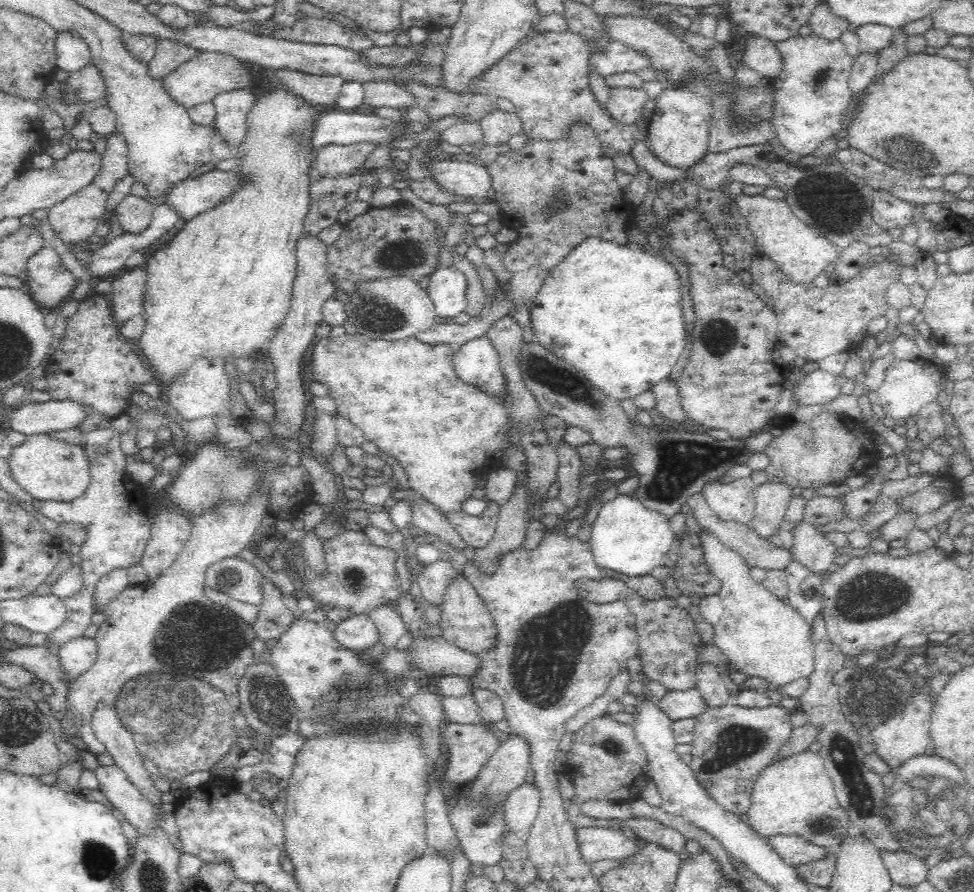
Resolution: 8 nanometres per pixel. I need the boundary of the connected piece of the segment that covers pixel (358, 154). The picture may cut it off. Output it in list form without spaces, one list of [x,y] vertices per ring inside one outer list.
[[[369,142],[342,145],[328,144],[316,149],[314,171],[319,178],[344,178],[352,176],[373,152],[375,146]]]

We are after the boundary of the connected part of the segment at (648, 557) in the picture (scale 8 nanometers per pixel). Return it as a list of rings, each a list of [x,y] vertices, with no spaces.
[[[618,495],[602,504],[592,524],[591,546],[593,557],[600,568],[612,570],[628,577],[649,575],[654,568],[667,562],[666,553],[675,542],[668,518],[645,507],[640,500]]]

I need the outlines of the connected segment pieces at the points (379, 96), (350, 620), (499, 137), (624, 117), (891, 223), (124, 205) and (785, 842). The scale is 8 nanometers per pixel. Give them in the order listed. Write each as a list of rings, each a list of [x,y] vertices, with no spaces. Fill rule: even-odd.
[[[364,82],[365,109],[391,107],[404,109],[414,107],[414,93],[404,85],[392,82]]]
[[[368,613],[352,614],[340,621],[332,634],[342,645],[352,649],[364,650],[380,640],[378,627]]]
[[[496,111],[482,118],[479,127],[485,147],[496,148],[500,144],[507,144],[512,135],[522,131],[522,121],[516,112]]]
[[[611,87],[606,111],[622,124],[637,124],[647,101],[648,96],[642,88]]]
[[[876,190],[873,192],[871,213],[874,221],[886,230],[904,228],[914,216],[914,204],[884,190]]]
[[[129,194],[119,202],[115,214],[125,232],[142,234],[152,222],[154,209],[145,198]]]
[[[788,834],[776,835],[767,841],[768,847],[776,852],[784,864],[792,868],[822,861],[829,856],[831,849],[807,842],[804,838],[789,836]]]

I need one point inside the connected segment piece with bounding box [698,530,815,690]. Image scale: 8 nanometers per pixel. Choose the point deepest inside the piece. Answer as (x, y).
(762, 636)

